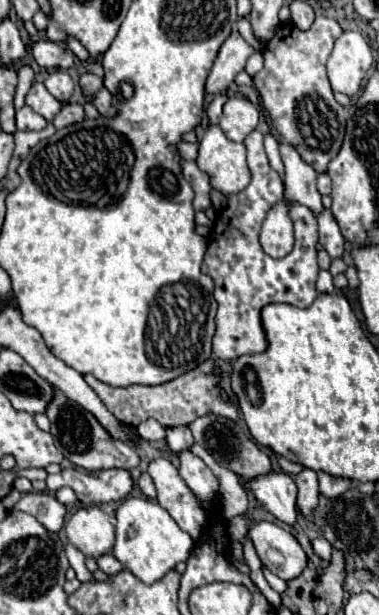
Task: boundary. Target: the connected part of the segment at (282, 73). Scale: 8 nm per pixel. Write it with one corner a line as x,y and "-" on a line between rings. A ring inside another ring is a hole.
326,16
316,18
312,28
306,32
296,30
290,24
284,26
284,30
278,26
274,38
264,48
264,70
254,76
254,86
270,122
280,132
284,142
294,146
302,160
316,172
326,172
328,162
342,146
346,130
348,112
334,100
326,76
326,60
340,34
342,28
338,22

